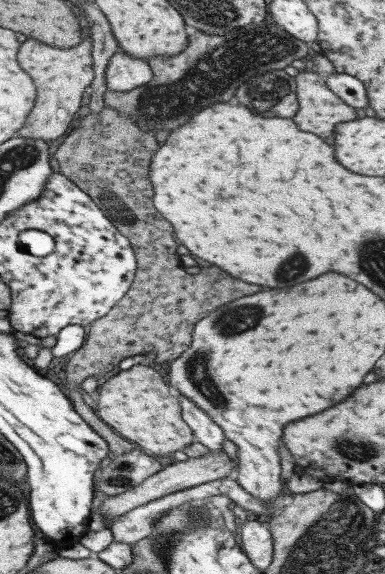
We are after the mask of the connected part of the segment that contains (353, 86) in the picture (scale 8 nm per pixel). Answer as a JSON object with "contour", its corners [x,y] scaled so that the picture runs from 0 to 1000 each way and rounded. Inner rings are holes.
{"contour":[[[862,125],[839,131],[847,152],[899,183],[935,190],[958,179],[948,148],[932,138],[896,127]]]}

